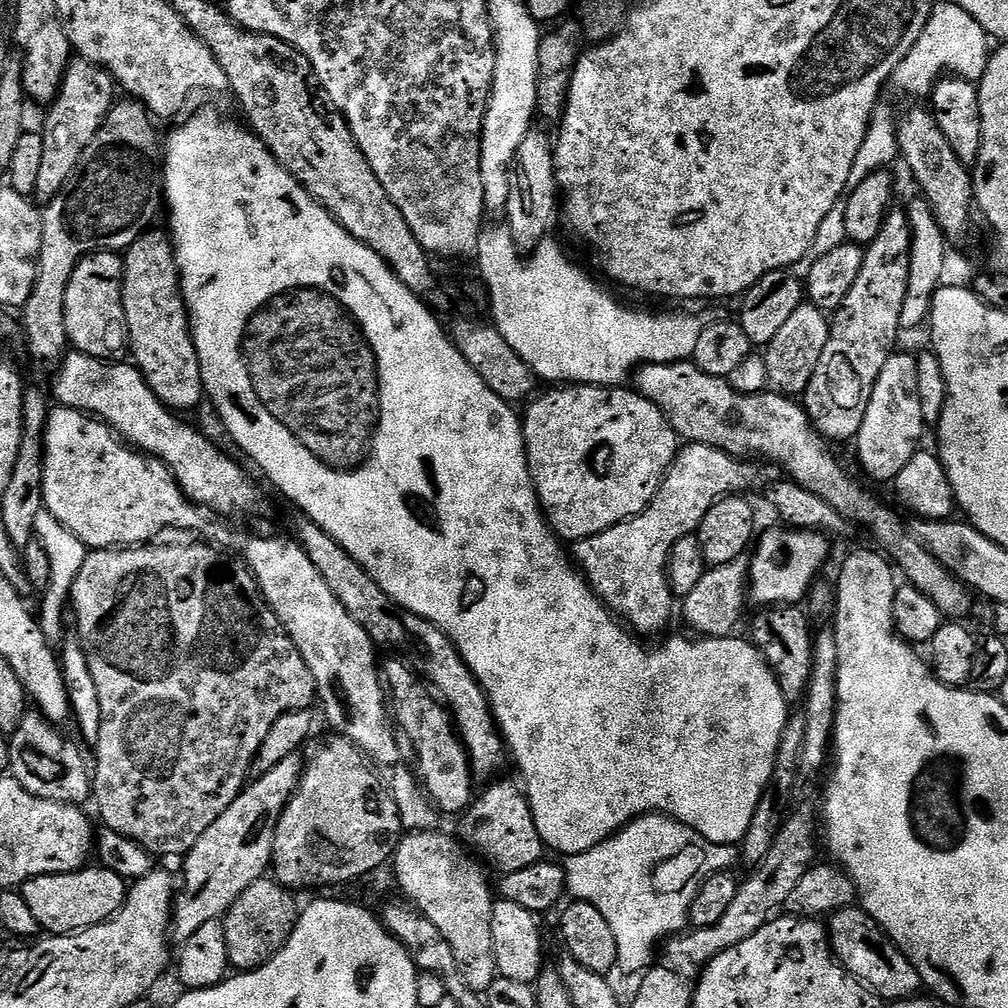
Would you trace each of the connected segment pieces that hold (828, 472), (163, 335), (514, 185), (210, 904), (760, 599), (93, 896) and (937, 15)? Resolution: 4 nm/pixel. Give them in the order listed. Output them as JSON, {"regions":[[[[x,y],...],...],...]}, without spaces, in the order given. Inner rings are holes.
{"regions":[[[[691,362],[645,364],[639,369],[635,380],[640,395],[652,400],[654,406],[662,410],[681,441],[709,444],[737,458],[743,457],[743,452],[753,452],[764,460],[781,464],[793,481],[824,499],[842,518],[856,526],[865,524],[902,576],[904,571],[903,579],[926,593],[946,618],[964,618],[973,611],[973,593],[947,568],[942,567],[915,535],[910,534],[910,528],[904,525],[903,518],[894,509],[875,500],[836,461],[835,454],[828,449],[831,447],[813,428],[808,413],[793,397],[781,396],[771,390],[742,394],[734,390],[725,377],[706,374]]],[[[146,230],[123,253],[124,293],[122,302],[126,310],[130,360],[144,375],[150,390],[166,407],[196,408],[205,403],[206,393],[202,382],[202,370],[198,350],[192,341],[192,325],[188,322],[188,308],[184,304],[184,291],[180,289],[180,268],[176,265],[176,249],[167,231]]],[[[533,130],[522,138],[514,161],[514,174],[510,178],[510,198],[506,209],[506,220],[516,240],[517,248],[531,250],[543,240],[549,239],[556,219],[562,216],[562,200],[556,182],[556,157],[554,144],[544,132]],[[508,216],[508,217],[507,217]]],[[[299,755],[282,758],[274,770],[255,777],[183,857],[184,884],[182,880],[170,925],[171,935],[175,939],[177,936],[177,941],[188,940],[198,926],[227,916],[246,886],[265,879],[272,862],[276,817],[288,805],[304,772],[305,761],[300,759]]],[[[789,526],[779,527],[772,528],[769,532],[761,531],[750,556],[747,595],[751,603],[753,600],[754,603],[760,604],[756,606],[799,605],[807,597],[808,589],[821,575],[820,567],[828,556],[830,540],[827,535],[819,531],[803,531]]],[[[85,866],[79,872],[46,874],[22,885],[26,906],[38,918],[41,929],[52,934],[83,932],[106,922],[124,905],[129,885],[114,870],[103,866]]],[[[951,2],[937,3],[932,9],[930,18],[918,34],[918,42],[910,46],[910,54],[898,62],[892,71],[891,87],[896,87],[904,96],[913,96],[913,101],[920,102],[931,97],[932,91],[941,78],[951,74],[961,76],[964,80],[978,82],[986,70],[986,62],[990,55],[990,37],[988,33],[962,10],[962,6],[954,6]]]]}

